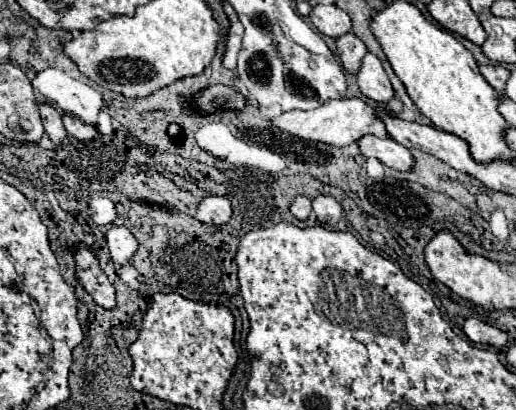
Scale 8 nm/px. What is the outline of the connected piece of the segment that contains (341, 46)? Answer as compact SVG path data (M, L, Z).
M353 33L341 35L335 41L337 41L337 55L339 55L339 61L341 61L343 69L347 73L355 75L359 71L359 67L361 67L361 59L367 53L365 43L359 37L355 37Z

